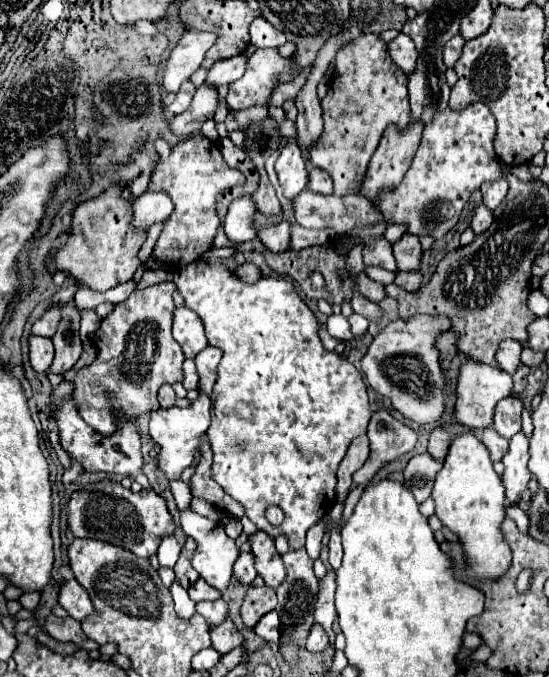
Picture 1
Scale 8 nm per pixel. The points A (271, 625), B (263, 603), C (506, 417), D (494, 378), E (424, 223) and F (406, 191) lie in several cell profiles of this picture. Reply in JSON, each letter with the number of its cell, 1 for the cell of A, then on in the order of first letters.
{"A":1,"B":2,"C":3,"D":4,"E":5,"F":5}

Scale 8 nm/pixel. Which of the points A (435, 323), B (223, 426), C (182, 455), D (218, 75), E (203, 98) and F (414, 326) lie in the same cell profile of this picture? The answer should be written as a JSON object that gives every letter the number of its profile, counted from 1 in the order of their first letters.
{"A":1,"B":2,"C":3,"D":4,"E":5,"F":1}

